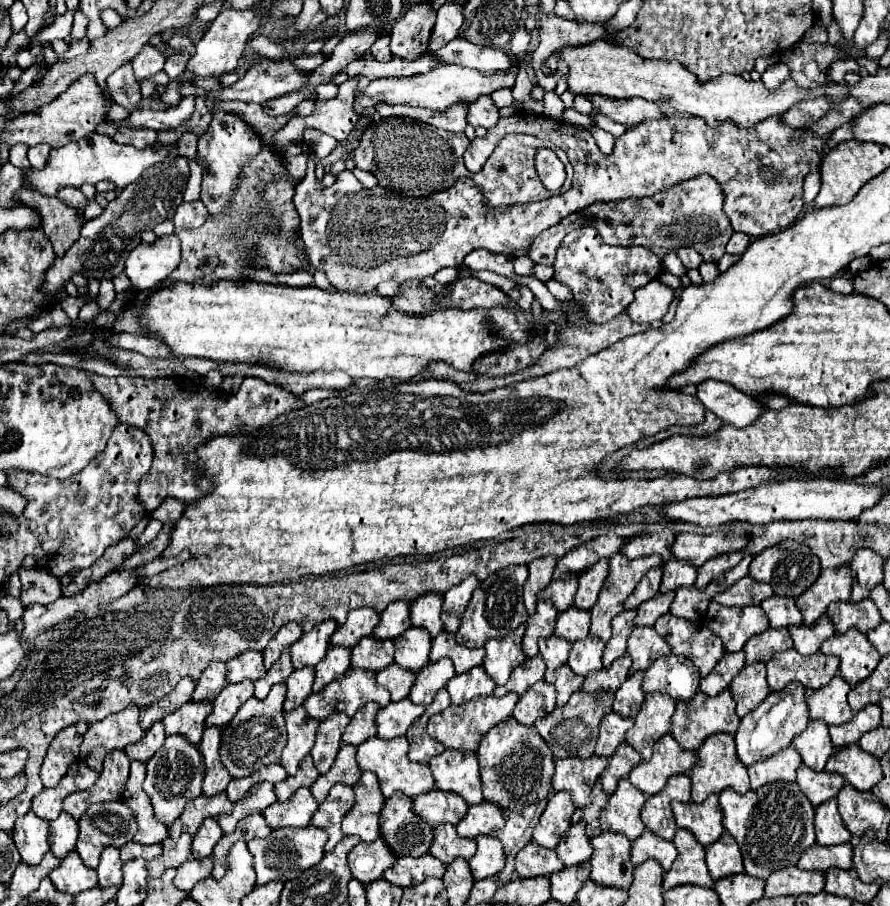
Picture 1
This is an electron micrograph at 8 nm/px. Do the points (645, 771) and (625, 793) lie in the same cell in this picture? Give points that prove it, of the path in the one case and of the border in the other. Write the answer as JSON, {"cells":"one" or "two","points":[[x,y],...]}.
{"cells":"two","points":[[627,777],[627,779],[634,786],[636,786],[638,790],[644,792],[644,794],[646,794],[647,797]]}

